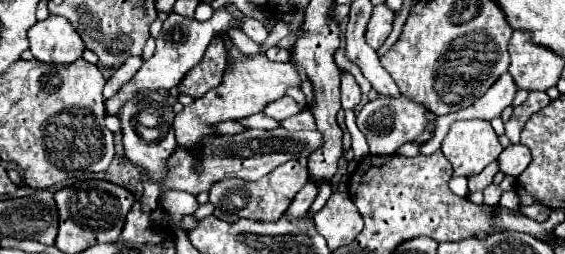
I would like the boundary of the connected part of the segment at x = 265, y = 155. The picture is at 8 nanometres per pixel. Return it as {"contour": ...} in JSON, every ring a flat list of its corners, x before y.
{"contour":[[277,128,277,130,247,130,235,136,215,136,205,140,205,152,201,152,203,156,195,166,193,166,193,156,189,156,189,152,177,150,173,154,173,160,169,162,169,180,165,180,165,184,161,186,181,188,197,196,199,192,207,192,211,184,223,178,235,176,243,180,259,180,279,164,307,158,321,146,323,146,321,132,309,132,309,130,291,132,285,128]]}

